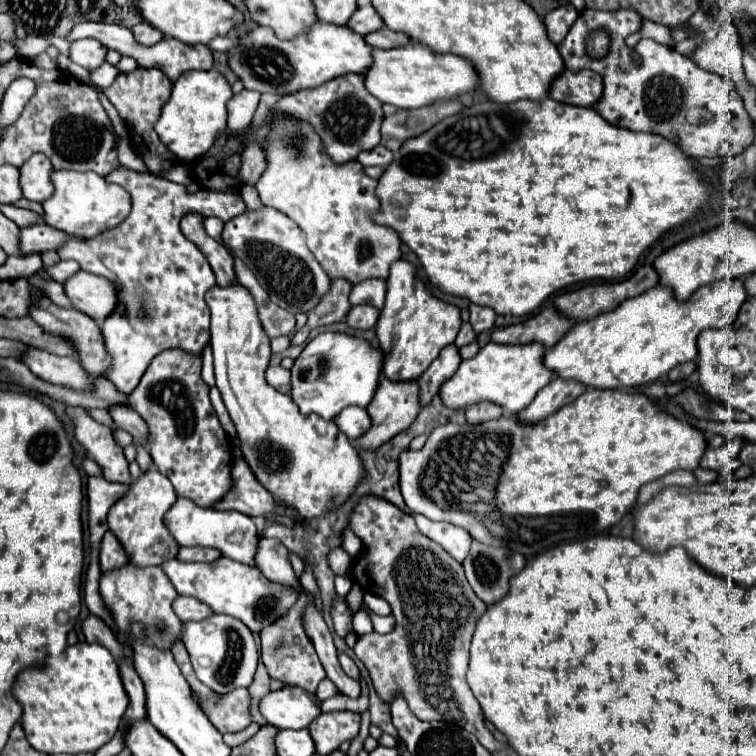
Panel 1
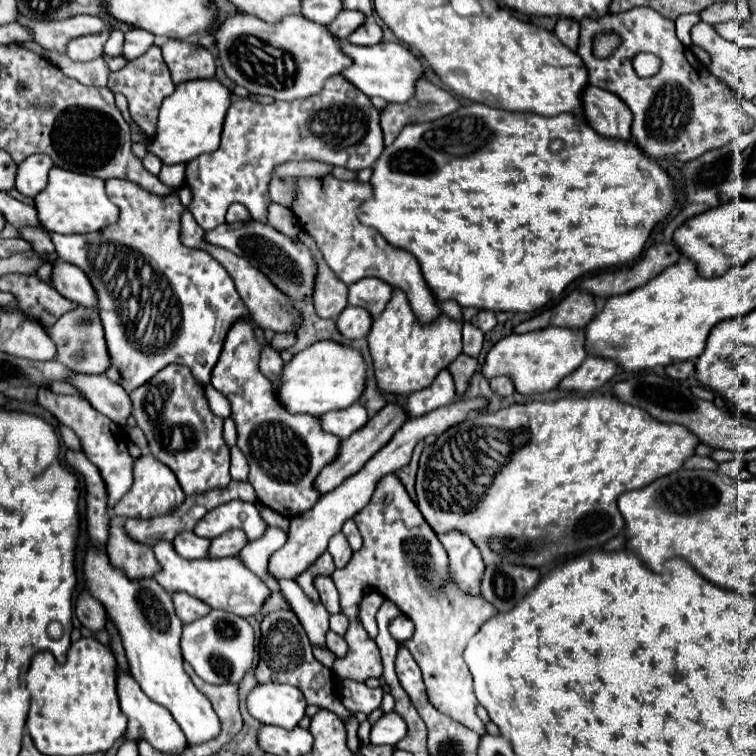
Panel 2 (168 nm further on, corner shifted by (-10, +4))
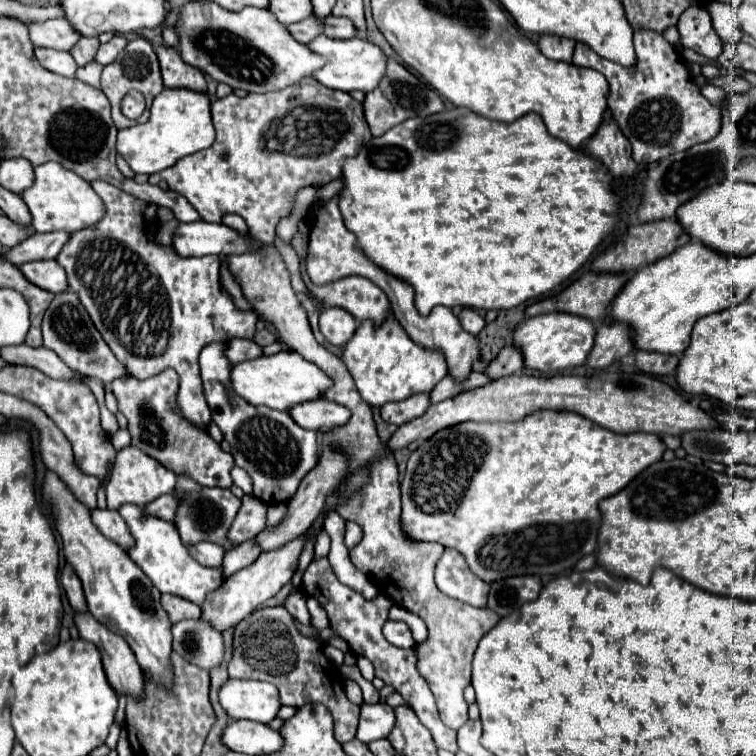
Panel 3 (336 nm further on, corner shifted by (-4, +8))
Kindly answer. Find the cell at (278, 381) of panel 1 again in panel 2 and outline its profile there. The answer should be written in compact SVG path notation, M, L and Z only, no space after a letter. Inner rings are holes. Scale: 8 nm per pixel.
M264 345L260 351L260 363L258 363L260 373L264 373L264 377L268 377L270 381L280 379L282 365L284 365L284 361L280 359L280 353L274 351L270 345Z

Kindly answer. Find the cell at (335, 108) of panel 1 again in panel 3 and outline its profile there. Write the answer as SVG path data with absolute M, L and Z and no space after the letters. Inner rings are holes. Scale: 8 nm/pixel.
M306 77L306 81L290 85L290 89L282 89L282 93L252 93L246 97L230 93L224 99L216 99L212 103L212 121L218 131L214 145L180 159L176 165L164 169L158 175L150 175L150 183L166 181L170 189L182 193L188 199L188 203L200 213L204 221L218 223L224 213L242 215L249 233L264 245L272 245L276 235L274 227L290 213L292 197L300 187L328 183L340 177L342 161L358 155L364 141L368 143L372 139L362 105L354 101L350 93L324 87L314 77Z

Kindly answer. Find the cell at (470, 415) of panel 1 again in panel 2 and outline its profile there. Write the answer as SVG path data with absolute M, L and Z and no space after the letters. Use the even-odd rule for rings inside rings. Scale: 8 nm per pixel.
M496 377L490 381L490 387L498 395L512 395L514 393L514 385L512 385L510 377Z

